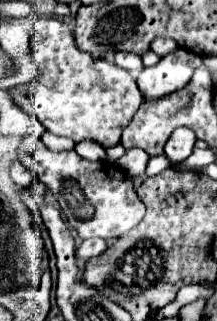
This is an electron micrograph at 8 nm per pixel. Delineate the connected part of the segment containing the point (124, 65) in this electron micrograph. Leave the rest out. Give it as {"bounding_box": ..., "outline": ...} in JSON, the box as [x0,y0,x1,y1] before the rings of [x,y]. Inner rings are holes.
{"bounding_box":[115,51,143,73],"outline":[[[127,51],[115,53],[115,65],[119,65],[121,69],[125,69],[129,73],[137,73],[137,71],[143,69],[141,57],[139,55],[133,55],[133,53],[127,53]]]}

